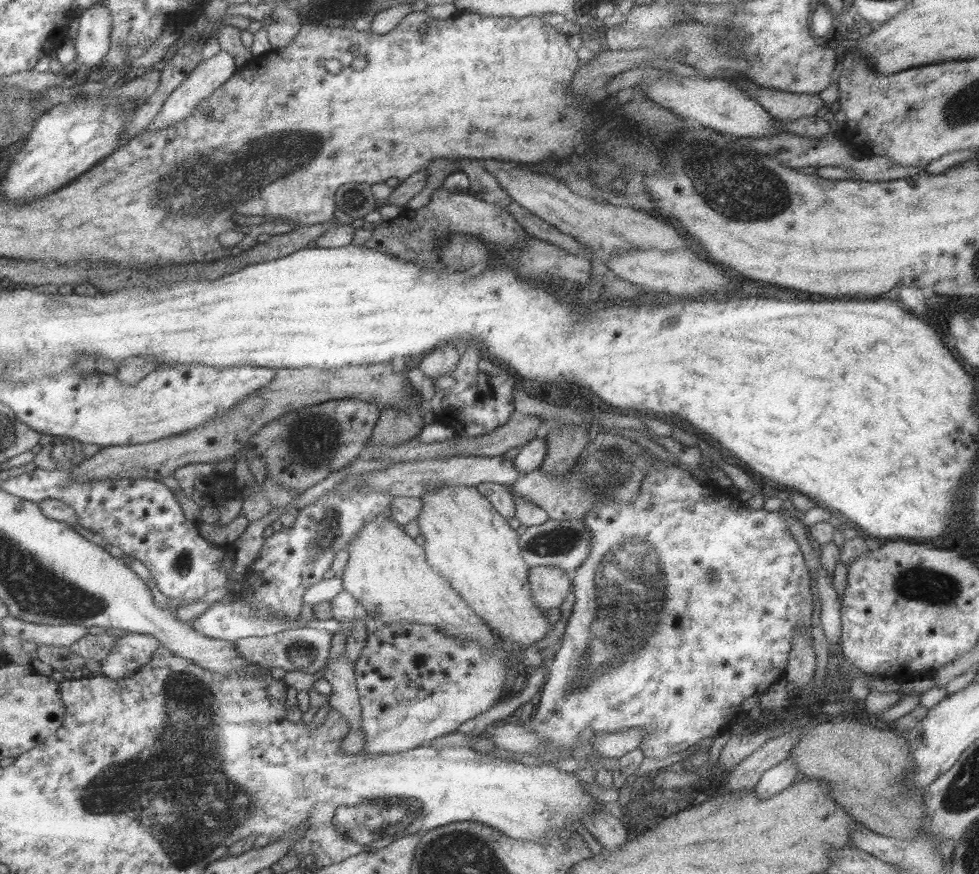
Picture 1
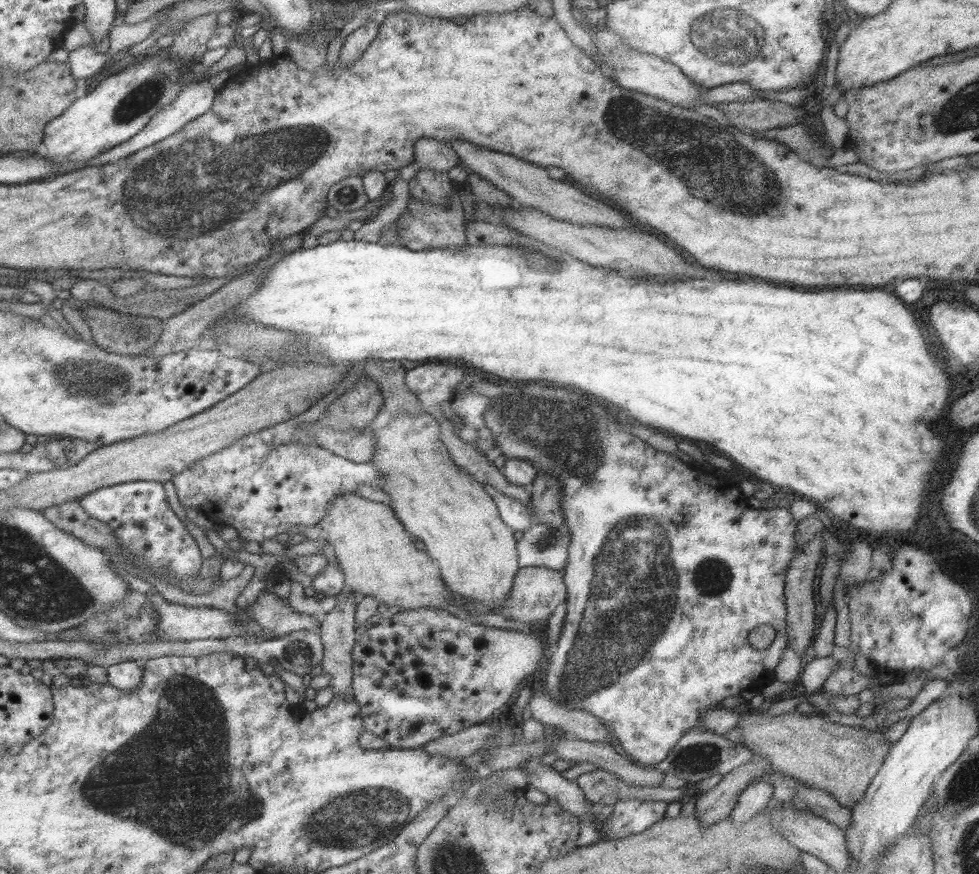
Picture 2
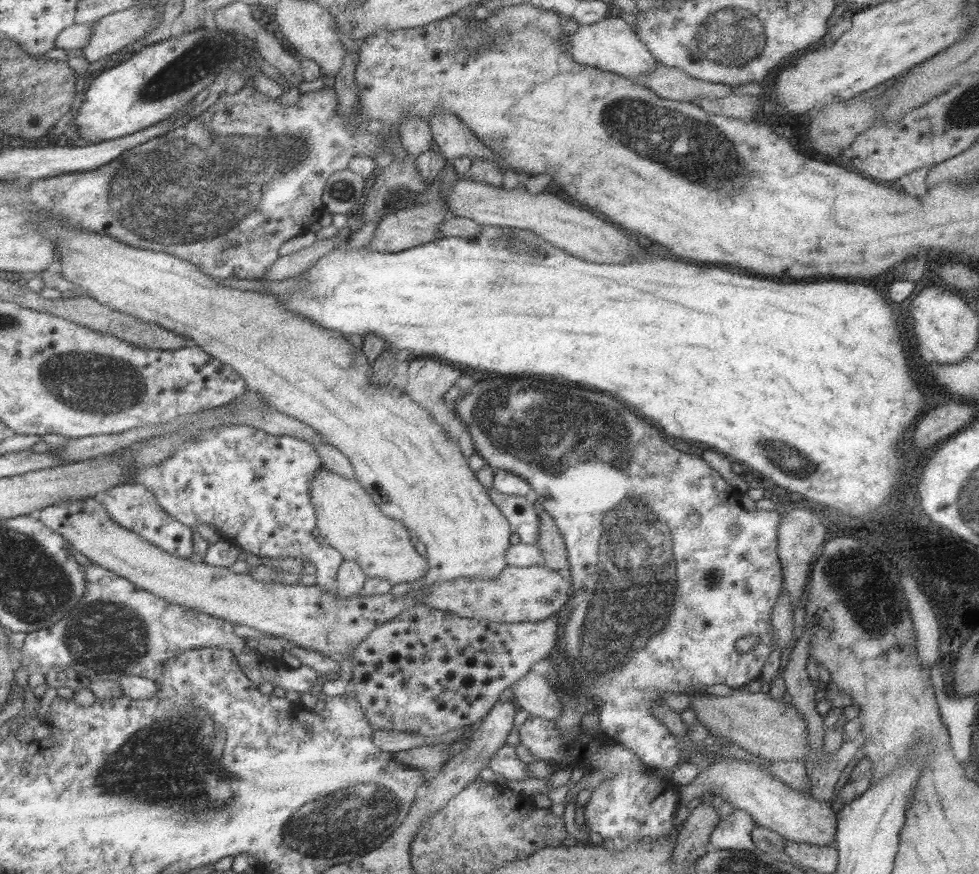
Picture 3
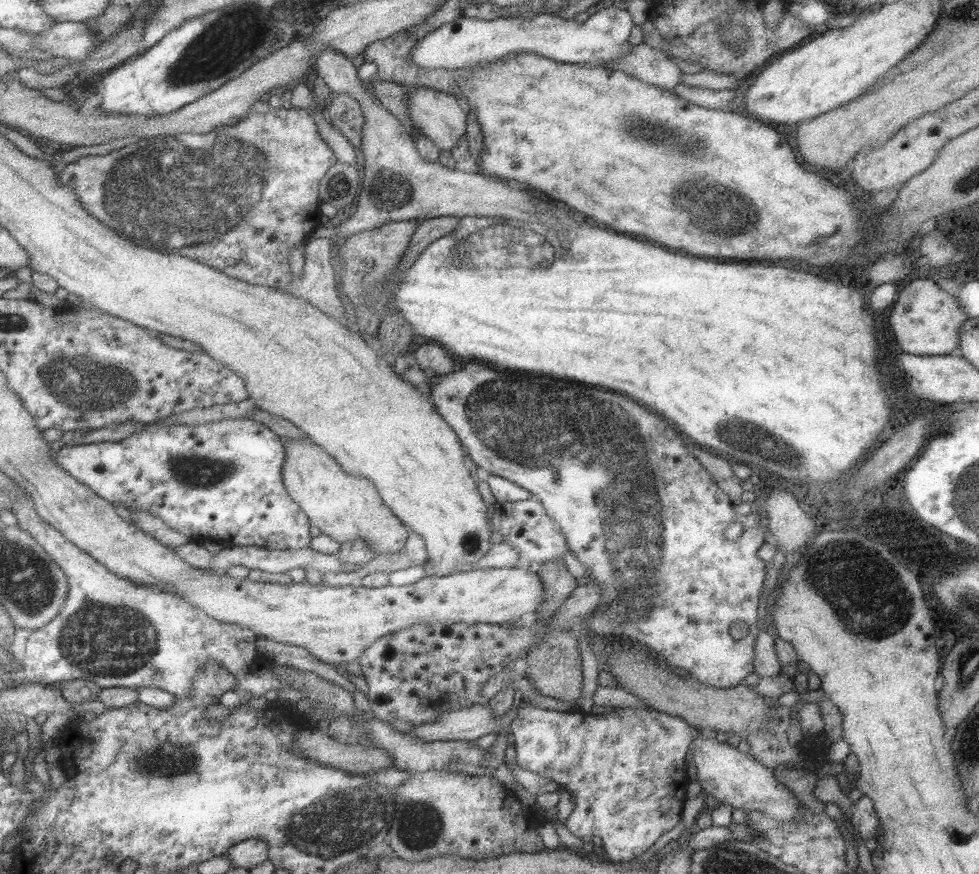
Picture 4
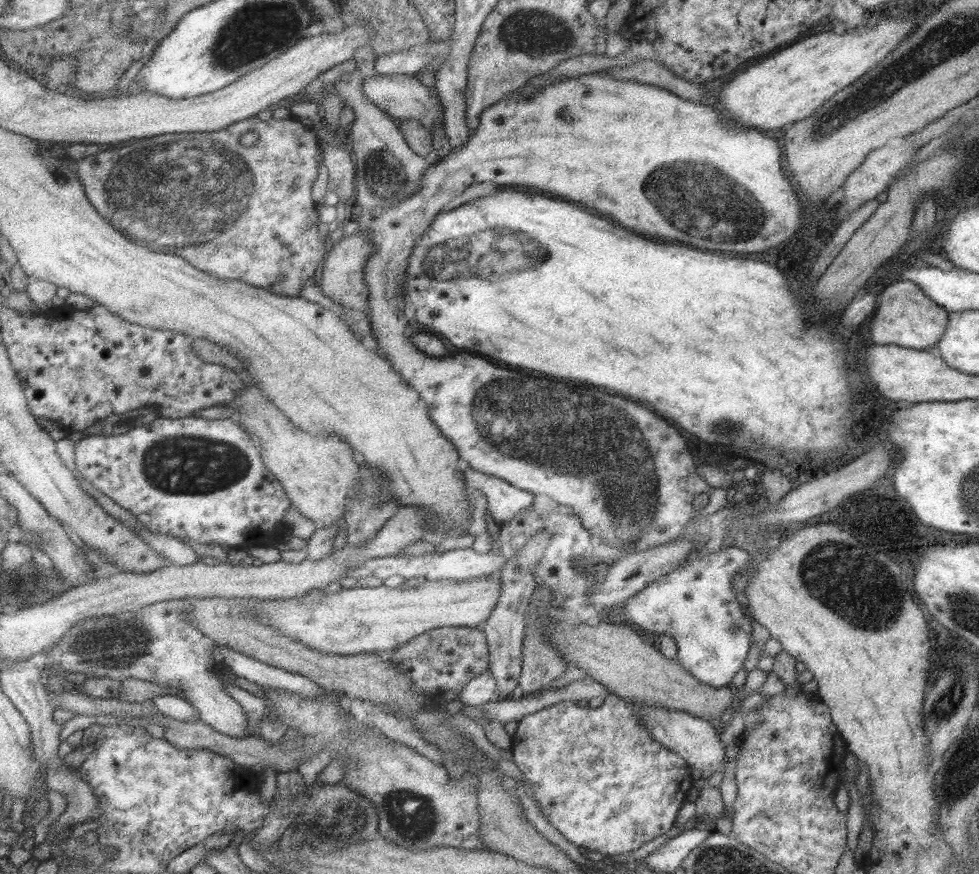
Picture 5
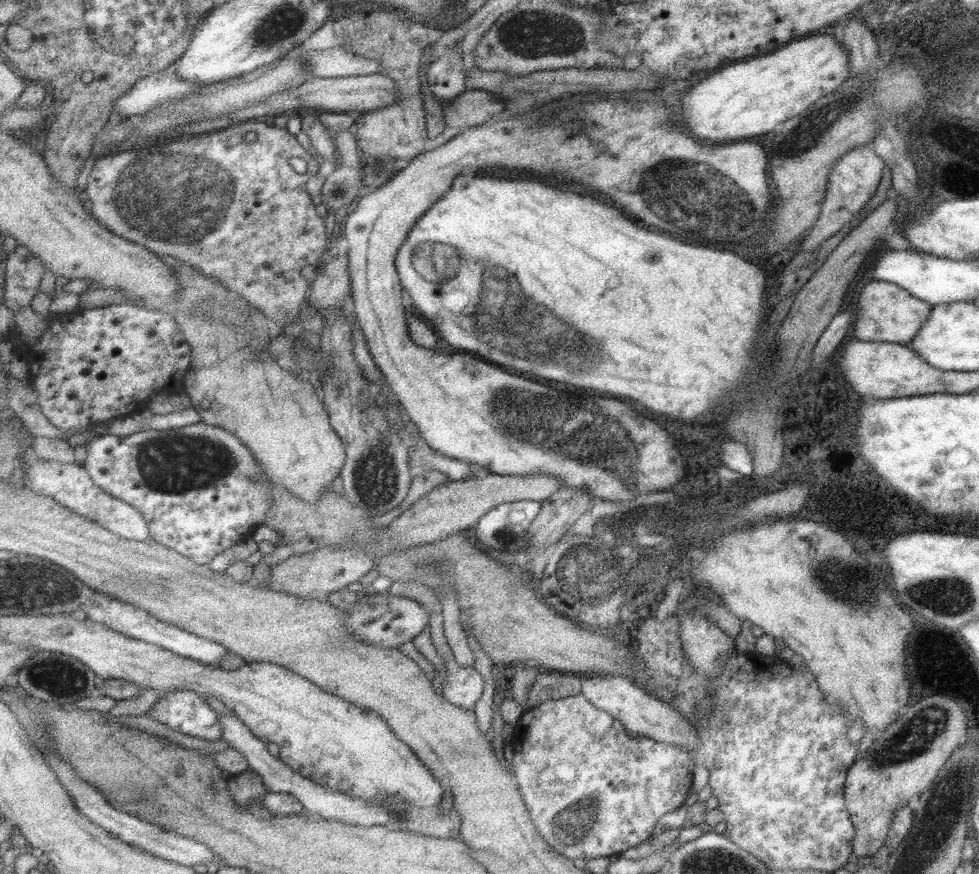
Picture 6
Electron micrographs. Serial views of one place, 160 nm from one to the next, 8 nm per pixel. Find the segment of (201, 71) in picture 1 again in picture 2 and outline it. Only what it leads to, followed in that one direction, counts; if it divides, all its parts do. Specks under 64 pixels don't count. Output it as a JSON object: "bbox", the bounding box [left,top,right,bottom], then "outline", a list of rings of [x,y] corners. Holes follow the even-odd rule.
{"bbox":[76,80,217,169],"outline":[[[209,80],[204,82],[195,82],[181,89],[181,92],[177,95],[177,98],[167,104],[163,109],[159,110],[141,130],[134,134],[131,138],[120,142],[110,149],[104,150],[99,154],[93,156],[92,159],[84,160],[83,162],[76,164],[76,169],[85,168],[87,166],[97,166],[107,164],[109,162],[115,162],[120,158],[125,158],[129,154],[133,154],[136,150],[141,150],[146,146],[153,145],[154,142],[159,142],[168,136],[171,136],[174,132],[177,132],[183,125],[192,122],[195,118],[201,116],[211,108],[213,97],[217,91],[212,88]]]}

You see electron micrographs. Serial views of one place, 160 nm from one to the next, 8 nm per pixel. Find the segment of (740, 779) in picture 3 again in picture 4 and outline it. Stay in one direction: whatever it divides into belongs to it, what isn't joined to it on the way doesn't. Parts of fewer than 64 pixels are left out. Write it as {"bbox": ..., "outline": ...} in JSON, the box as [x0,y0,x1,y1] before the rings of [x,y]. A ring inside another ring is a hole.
{"bbox":[688,735,801,822],"outline":[[[697,735],[688,746],[689,754],[694,758],[697,772],[696,782],[707,795],[714,796],[719,804],[727,804],[742,811],[767,813],[776,821],[791,822],[801,818],[801,803],[793,793],[773,777],[772,769],[750,757],[745,751],[732,748],[727,743],[714,738]]]}

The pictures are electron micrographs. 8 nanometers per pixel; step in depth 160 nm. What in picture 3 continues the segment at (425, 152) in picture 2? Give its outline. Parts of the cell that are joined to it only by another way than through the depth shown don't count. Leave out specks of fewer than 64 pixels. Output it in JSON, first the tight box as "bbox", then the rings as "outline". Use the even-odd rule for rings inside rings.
{"bbox":[398,116,433,156],"outline":[[[406,116],[400,120],[398,137],[409,155],[417,156],[421,151],[433,148],[428,123],[417,116]]]}

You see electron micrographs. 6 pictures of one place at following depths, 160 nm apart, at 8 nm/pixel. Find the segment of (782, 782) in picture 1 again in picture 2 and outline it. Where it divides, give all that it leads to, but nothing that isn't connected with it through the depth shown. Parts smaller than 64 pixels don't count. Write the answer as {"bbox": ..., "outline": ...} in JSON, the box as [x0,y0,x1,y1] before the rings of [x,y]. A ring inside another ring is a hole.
{"bbox":[728,782,773,824],"outline":[[[766,782],[745,787],[738,796],[733,810],[728,814],[733,824],[747,822],[755,813],[761,812],[772,800],[773,787]]]}

